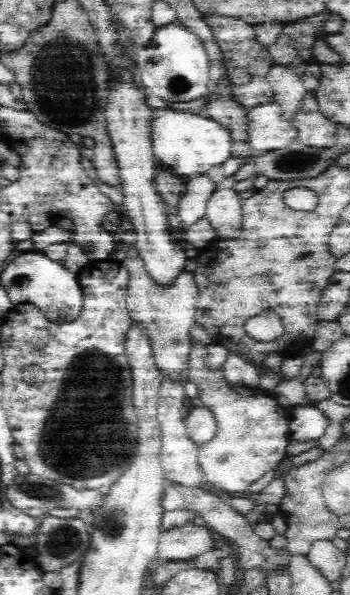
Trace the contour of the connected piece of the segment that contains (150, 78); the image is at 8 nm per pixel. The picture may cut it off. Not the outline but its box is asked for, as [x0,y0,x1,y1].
[137,21,211,103]

